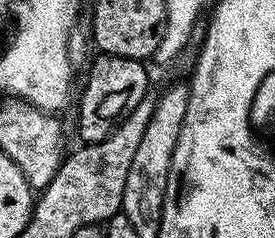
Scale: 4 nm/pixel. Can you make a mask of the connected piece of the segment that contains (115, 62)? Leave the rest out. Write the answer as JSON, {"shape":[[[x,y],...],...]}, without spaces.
{"shape":[[[96,54],[87,71],[87,84],[79,99],[79,135],[83,143],[96,143],[105,137],[118,123],[148,96],[147,71],[142,62],[129,57]]]}

